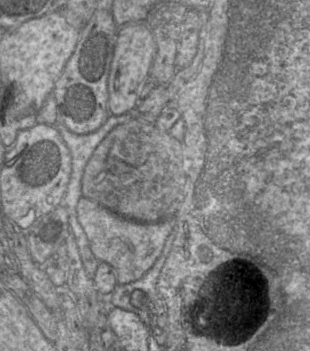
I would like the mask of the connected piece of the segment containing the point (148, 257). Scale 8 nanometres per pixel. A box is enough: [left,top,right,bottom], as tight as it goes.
[76,197,174,285]

